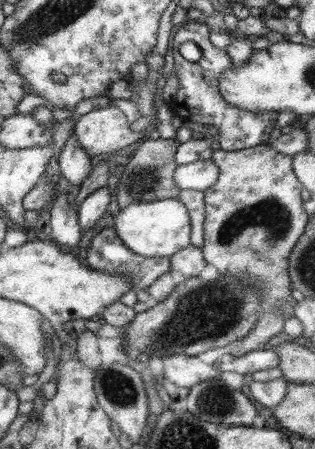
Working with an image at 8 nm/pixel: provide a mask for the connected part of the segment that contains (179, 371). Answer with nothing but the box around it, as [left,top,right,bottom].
[161,354,221,390]

